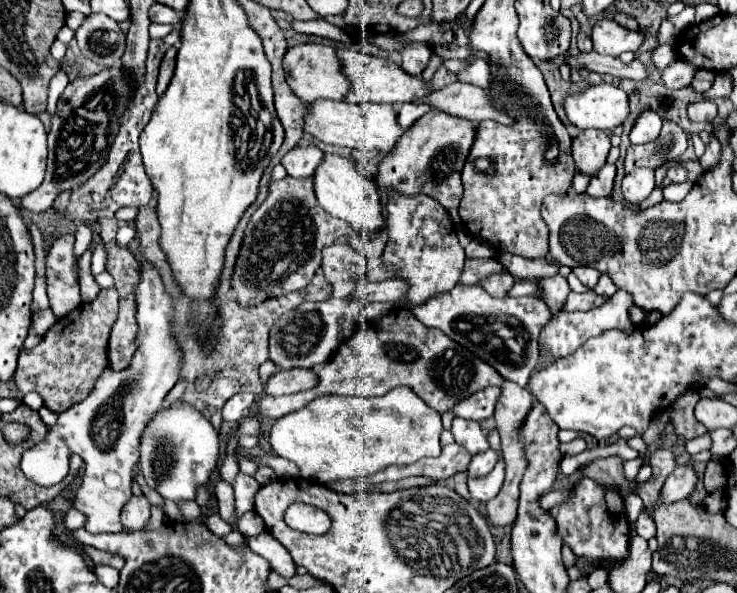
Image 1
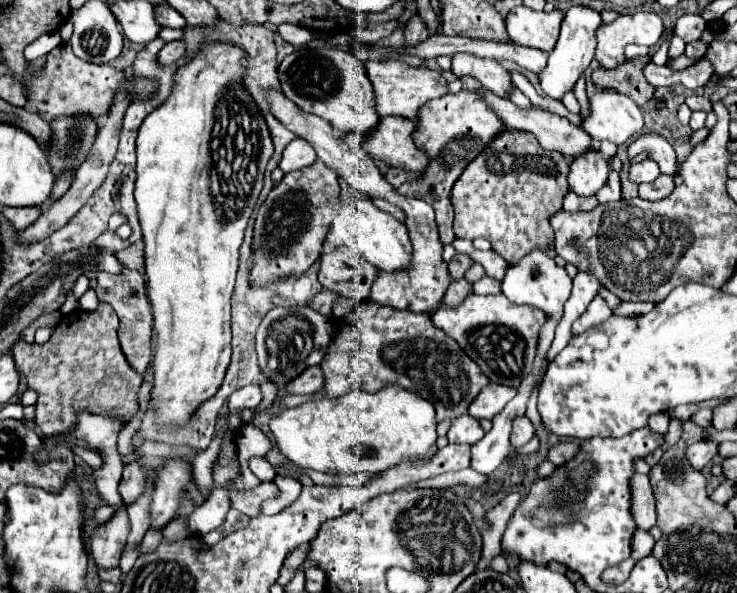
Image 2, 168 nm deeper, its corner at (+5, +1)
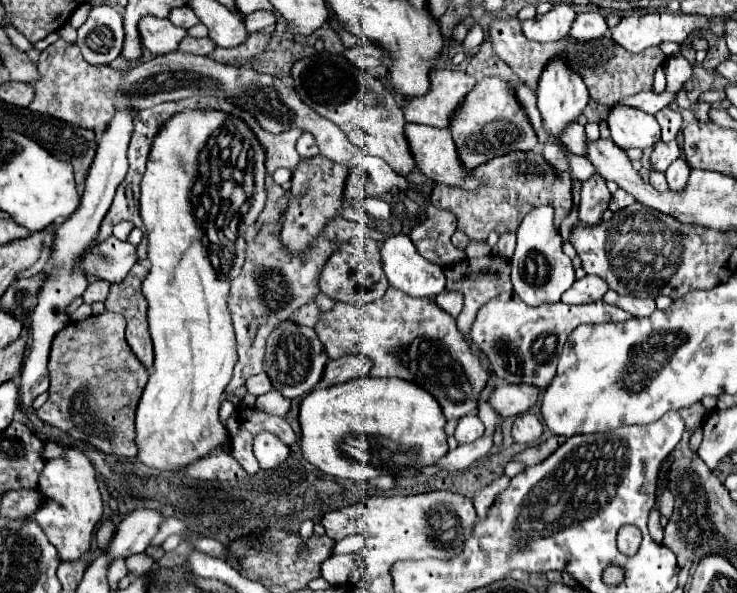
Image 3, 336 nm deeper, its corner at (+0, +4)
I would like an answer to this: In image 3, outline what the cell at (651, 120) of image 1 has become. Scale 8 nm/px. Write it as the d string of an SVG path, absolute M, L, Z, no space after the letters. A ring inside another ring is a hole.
M679 158L677 162L673 162L673 164L667 168L667 172L665 172L669 190L681 192L681 190L687 186L687 176L689 176L689 172L691 172L691 170L689 170L689 166L687 166L687 162L685 162L683 158Z

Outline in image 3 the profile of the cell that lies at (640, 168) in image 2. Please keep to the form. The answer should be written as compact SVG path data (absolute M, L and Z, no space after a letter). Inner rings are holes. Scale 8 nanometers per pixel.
M677 140L657 142L651 152L651 166L653 166L653 170L665 172L669 168L669 164L675 162L679 156L681 156L681 148L679 148Z

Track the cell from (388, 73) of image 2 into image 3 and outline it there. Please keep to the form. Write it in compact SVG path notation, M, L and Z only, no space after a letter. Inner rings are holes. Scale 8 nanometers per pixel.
M463 70L431 72L429 94L413 100L403 100L405 120L435 128L449 128L455 112L461 108L467 92L471 92L475 84L477 80Z

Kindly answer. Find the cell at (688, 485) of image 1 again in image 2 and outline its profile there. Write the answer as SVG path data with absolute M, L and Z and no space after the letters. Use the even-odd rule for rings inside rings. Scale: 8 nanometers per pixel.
M698 441L698 443L686 447L686 457L688 457L690 465L692 465L696 471L702 471L704 465L710 463L710 459L716 455L716 449L718 449L716 443Z

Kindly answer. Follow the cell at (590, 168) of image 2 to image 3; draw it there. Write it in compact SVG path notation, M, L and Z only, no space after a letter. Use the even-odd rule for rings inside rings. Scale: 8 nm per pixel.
M593 176L591 180L583 182L581 202L577 208L579 222L583 222L585 226L601 224L603 212L609 208L609 202L611 202L611 192L607 190L607 184L601 176Z

